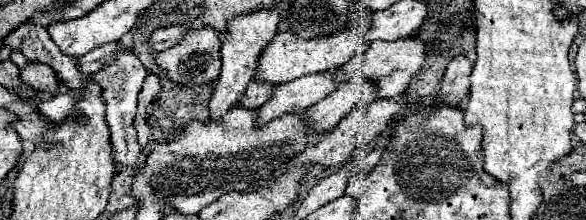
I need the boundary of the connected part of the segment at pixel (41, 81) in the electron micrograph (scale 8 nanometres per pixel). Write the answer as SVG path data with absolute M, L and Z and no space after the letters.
M28 63L28 67L20 69L20 79L26 87L36 89L36 91L52 93L58 89L54 69L44 63Z

